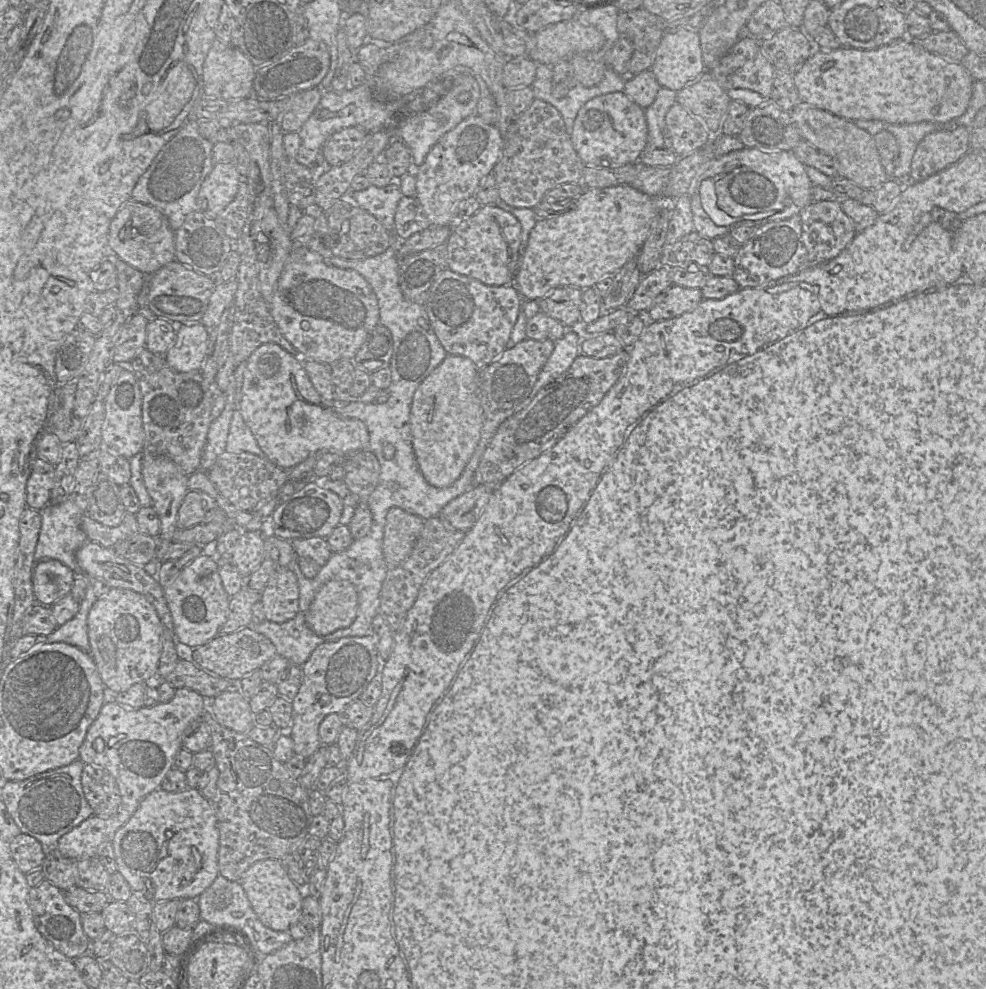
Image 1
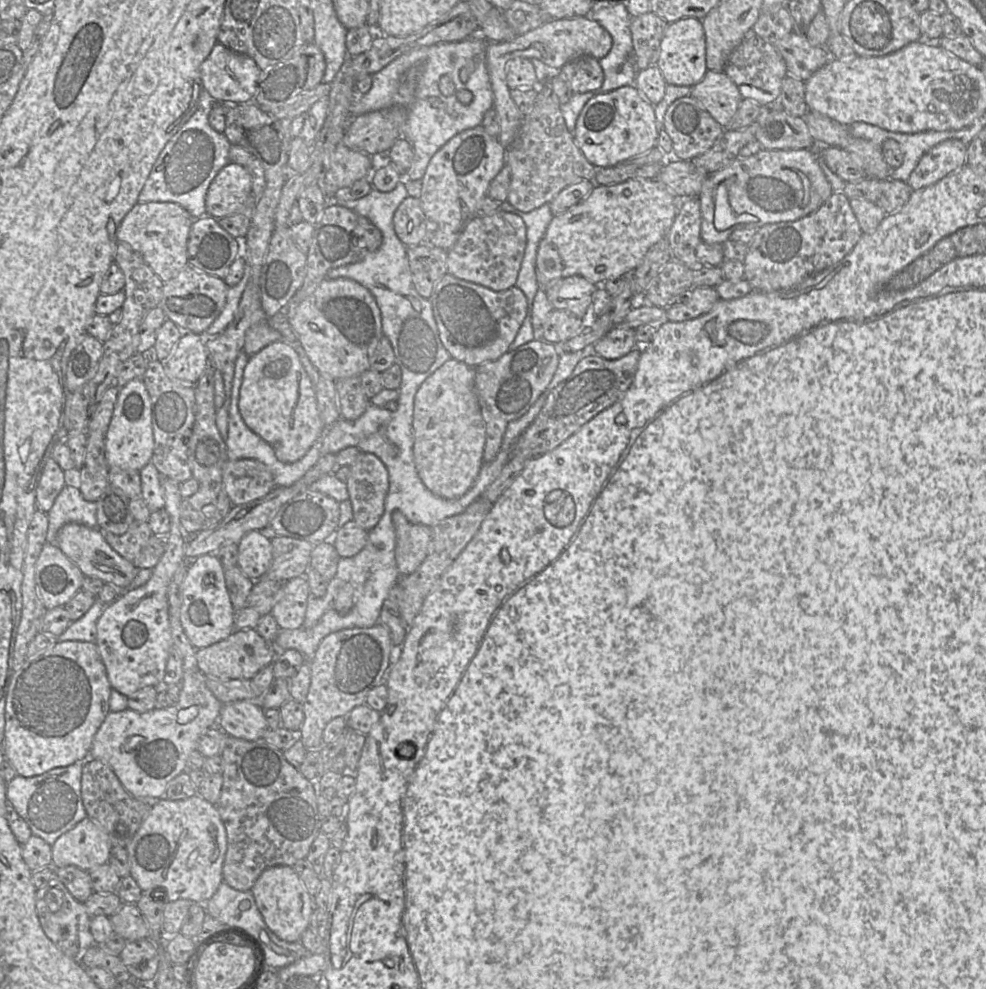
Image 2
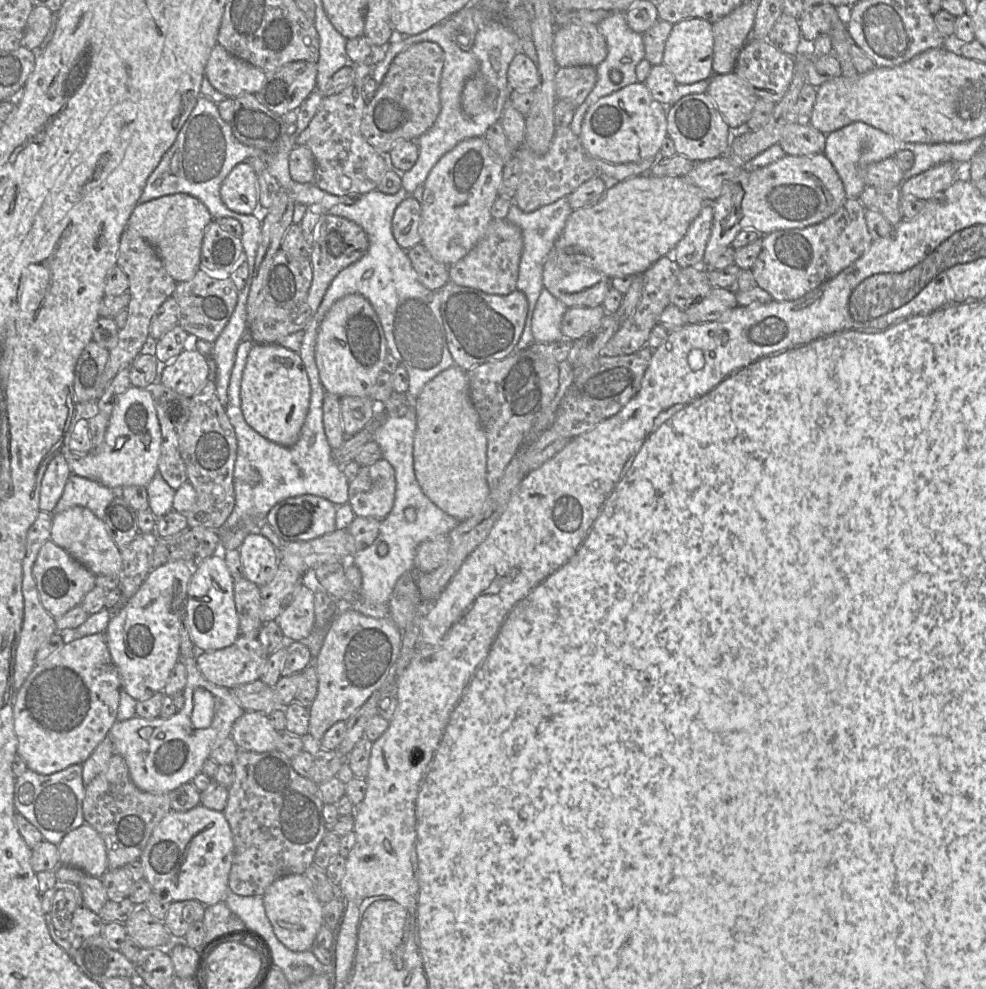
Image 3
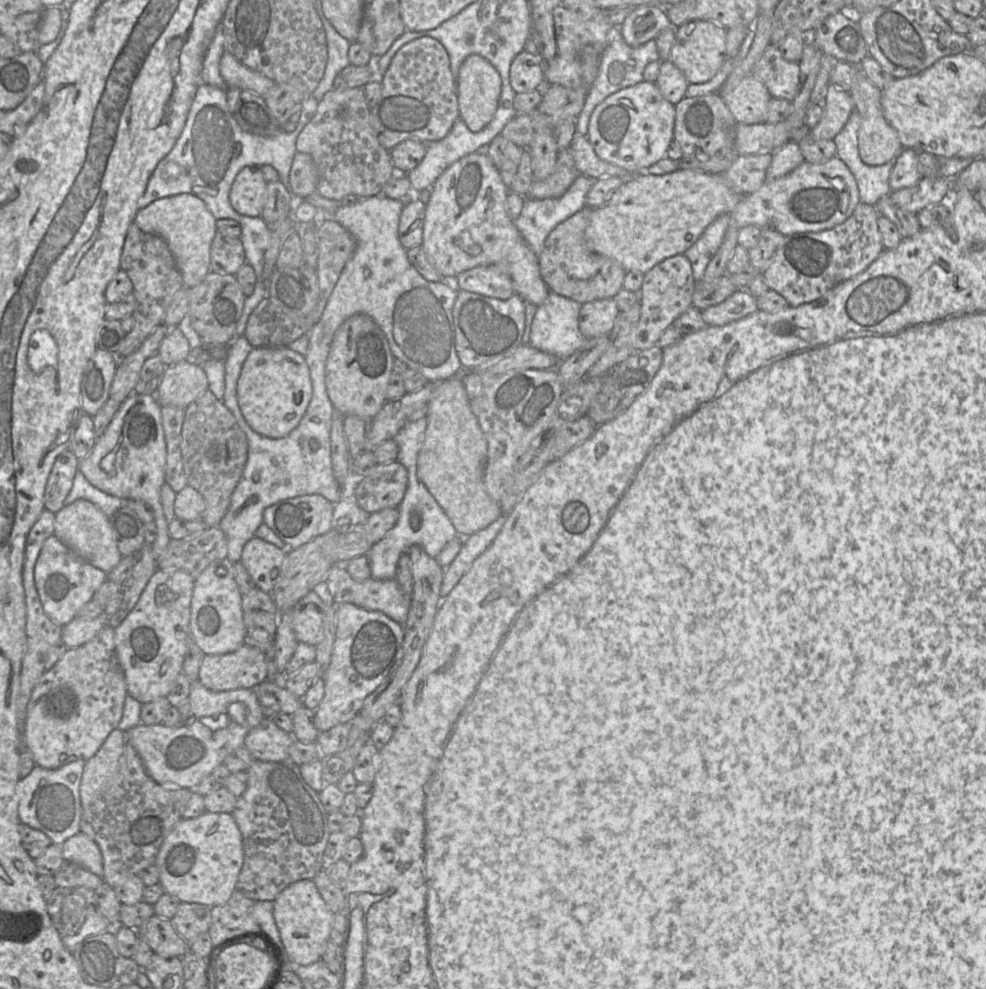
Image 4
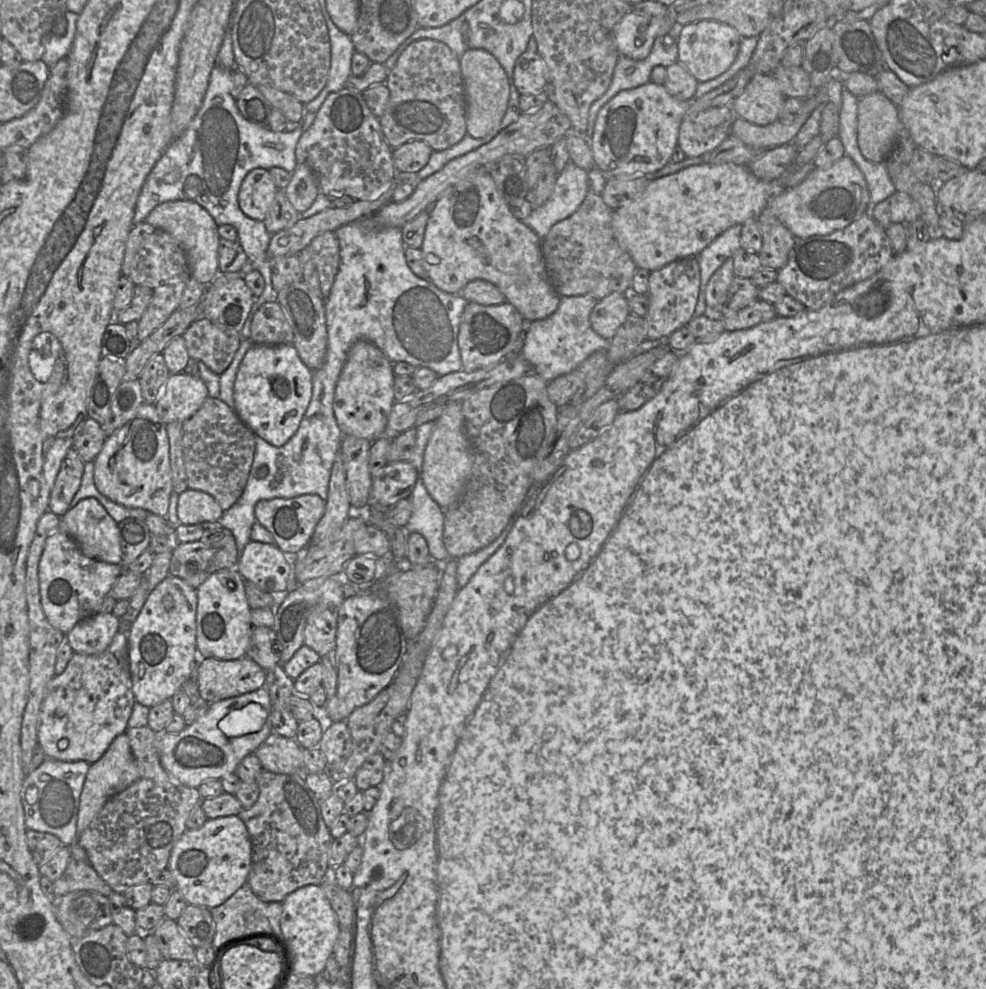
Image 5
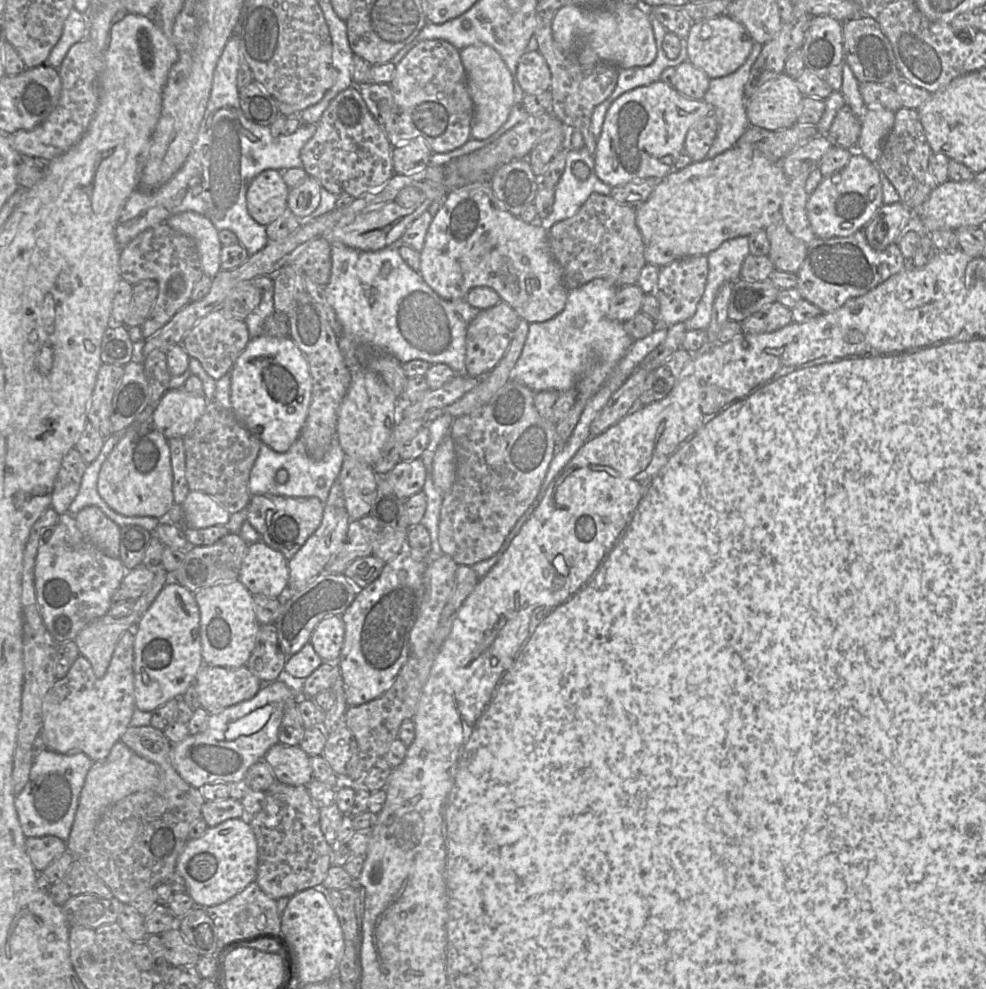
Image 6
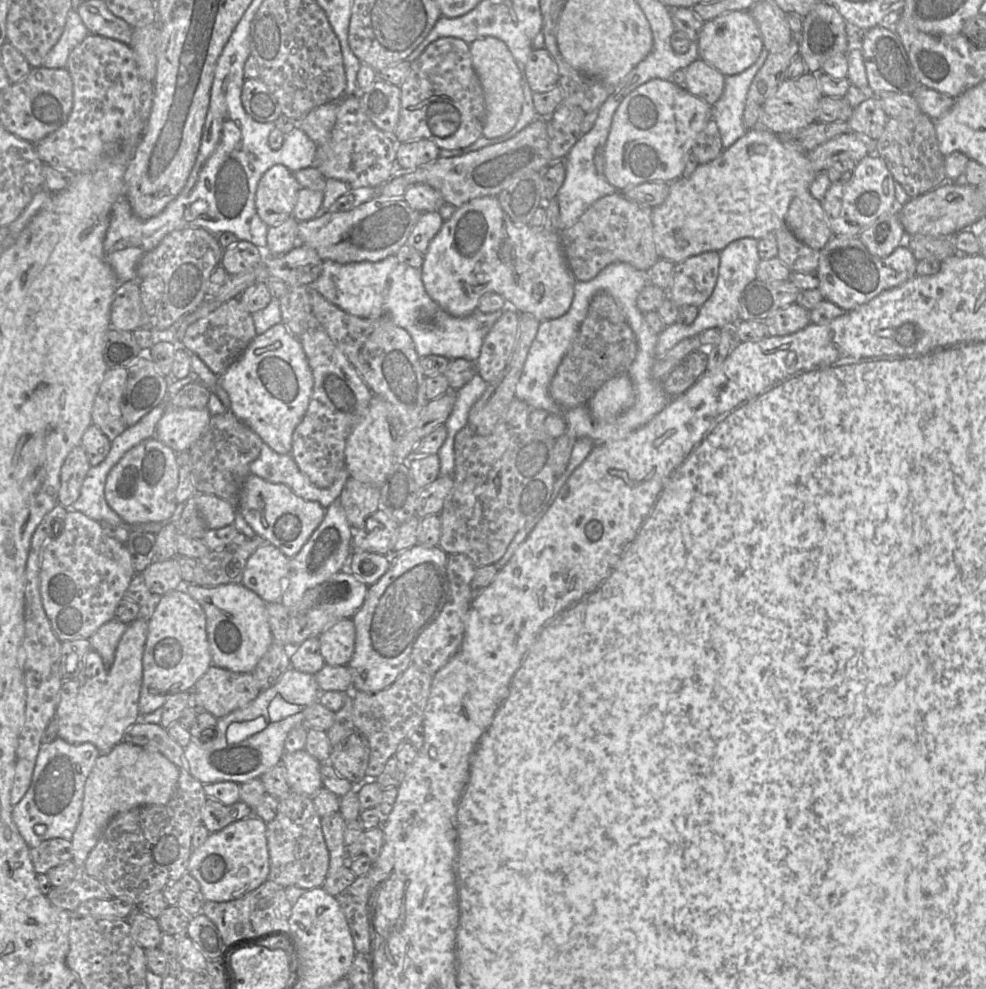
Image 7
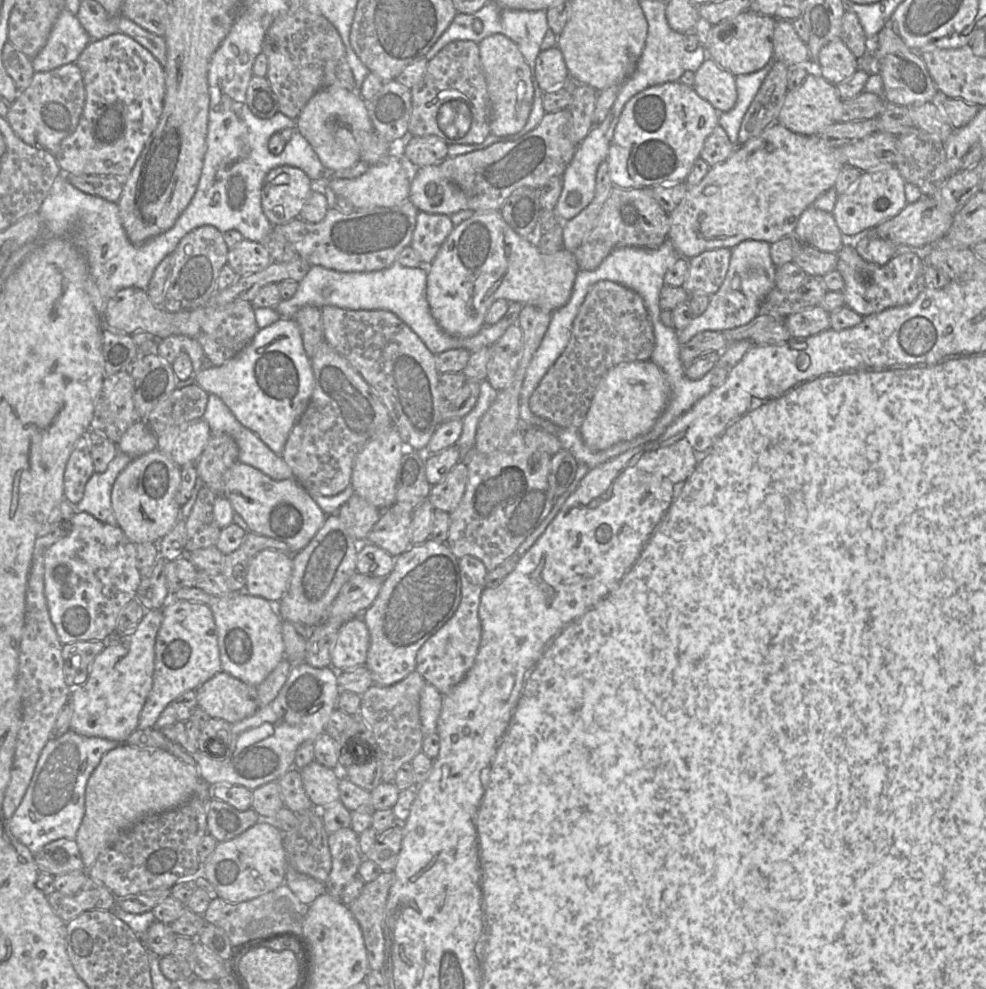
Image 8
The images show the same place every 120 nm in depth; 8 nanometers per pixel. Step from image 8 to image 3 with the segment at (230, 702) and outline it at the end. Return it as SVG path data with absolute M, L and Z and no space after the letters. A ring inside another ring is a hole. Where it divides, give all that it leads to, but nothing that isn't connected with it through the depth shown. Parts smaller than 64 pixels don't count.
M241 634L231 646L197 652L196 662L209 682L235 688L260 680L266 671L268 657L258 638Z

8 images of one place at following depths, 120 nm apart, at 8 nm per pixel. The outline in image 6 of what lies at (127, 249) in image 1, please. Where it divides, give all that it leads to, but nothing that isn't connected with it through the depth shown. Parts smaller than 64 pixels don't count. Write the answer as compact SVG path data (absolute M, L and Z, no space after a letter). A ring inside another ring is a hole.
M192 211L172 215L165 223L195 241L203 273L213 279L221 270L220 254L223 247L219 231L213 223L207 217Z

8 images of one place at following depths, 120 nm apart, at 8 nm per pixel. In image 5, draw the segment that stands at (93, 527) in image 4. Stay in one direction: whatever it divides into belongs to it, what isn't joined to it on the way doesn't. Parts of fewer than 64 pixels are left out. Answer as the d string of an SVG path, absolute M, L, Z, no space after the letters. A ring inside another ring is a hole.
M84 498L76 506L69 508L61 517L61 529L75 540L86 556L107 563L122 564L118 523L97 499Z

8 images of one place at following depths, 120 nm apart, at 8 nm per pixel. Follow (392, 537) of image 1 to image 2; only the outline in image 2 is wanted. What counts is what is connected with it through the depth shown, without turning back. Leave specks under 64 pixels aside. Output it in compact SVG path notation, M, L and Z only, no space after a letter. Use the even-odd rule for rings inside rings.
M398 509L391 515L396 534L395 559L400 575L414 572L424 561L432 538L431 528L413 524Z

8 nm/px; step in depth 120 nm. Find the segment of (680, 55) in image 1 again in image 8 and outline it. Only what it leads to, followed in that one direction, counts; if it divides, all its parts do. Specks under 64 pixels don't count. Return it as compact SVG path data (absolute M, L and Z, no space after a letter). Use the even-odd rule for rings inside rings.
M747 10L733 18L713 25L707 42L701 45L705 47L707 57L712 58L720 67L730 72L732 75L751 74L762 69L774 55L773 38L774 27L777 20L779 19Z

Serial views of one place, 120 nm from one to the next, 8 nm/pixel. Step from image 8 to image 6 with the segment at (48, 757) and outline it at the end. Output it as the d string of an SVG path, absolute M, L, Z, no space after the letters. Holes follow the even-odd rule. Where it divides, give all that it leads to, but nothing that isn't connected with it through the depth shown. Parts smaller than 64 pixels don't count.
M45 750L34 759L30 777L15 798L15 808L25 837L53 835L67 842L74 823L80 794L94 761L86 754L62 754Z

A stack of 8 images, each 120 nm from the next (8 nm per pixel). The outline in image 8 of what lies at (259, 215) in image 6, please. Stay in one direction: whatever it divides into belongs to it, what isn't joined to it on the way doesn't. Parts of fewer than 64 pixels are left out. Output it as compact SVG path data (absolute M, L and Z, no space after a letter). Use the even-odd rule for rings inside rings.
M279 166L272 169L264 180L262 210L273 226L288 223L299 217L315 188L315 183L301 169Z

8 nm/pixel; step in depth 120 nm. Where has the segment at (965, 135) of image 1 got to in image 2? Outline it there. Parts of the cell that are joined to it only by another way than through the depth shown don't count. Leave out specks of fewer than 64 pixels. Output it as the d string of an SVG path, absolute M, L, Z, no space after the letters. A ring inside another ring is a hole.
M961 140L942 141L922 156L907 181L908 185L912 190L932 185L960 169L966 160L967 145Z

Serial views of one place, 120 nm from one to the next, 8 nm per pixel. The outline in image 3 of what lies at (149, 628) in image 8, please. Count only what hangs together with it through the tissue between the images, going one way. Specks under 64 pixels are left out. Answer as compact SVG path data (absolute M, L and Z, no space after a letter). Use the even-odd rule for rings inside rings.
M106 632L67 642L48 658L37 662L16 694L13 716L18 740L17 753L29 770L50 775L74 764L83 764L109 736L117 720L122 690L120 673L112 659Z

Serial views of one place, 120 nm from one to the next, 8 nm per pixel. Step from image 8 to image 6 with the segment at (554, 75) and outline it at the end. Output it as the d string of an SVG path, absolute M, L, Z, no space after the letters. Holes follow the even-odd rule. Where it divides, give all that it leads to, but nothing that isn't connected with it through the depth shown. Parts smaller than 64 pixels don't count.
M527 51L519 59L517 80L526 94L536 94L550 90L552 74L539 51Z

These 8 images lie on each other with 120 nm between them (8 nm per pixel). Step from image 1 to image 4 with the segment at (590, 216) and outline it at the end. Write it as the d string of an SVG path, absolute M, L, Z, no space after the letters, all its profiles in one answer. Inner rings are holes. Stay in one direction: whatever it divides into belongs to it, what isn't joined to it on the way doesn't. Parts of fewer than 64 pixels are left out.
M682 169L662 175L635 174L625 179L606 204L593 209L585 231L587 247L591 252L618 262L627 272L646 274L663 260L684 254L718 216L730 214L740 199L722 175Z

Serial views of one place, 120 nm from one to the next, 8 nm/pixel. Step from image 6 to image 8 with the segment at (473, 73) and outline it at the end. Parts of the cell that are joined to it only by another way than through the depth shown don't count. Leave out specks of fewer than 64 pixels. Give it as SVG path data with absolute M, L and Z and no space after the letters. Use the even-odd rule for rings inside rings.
M493 34L478 43L491 104L490 134L503 137L518 133L526 125L534 102L530 67L517 45L503 34Z

